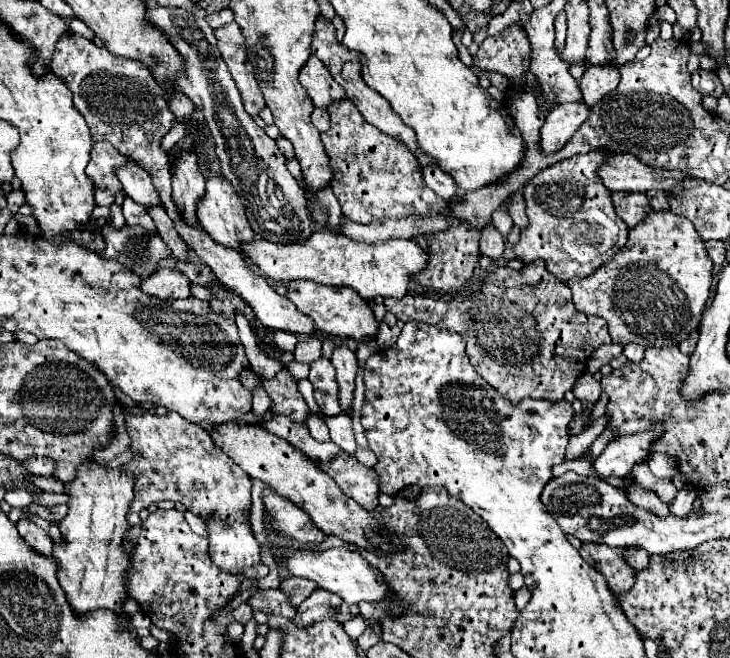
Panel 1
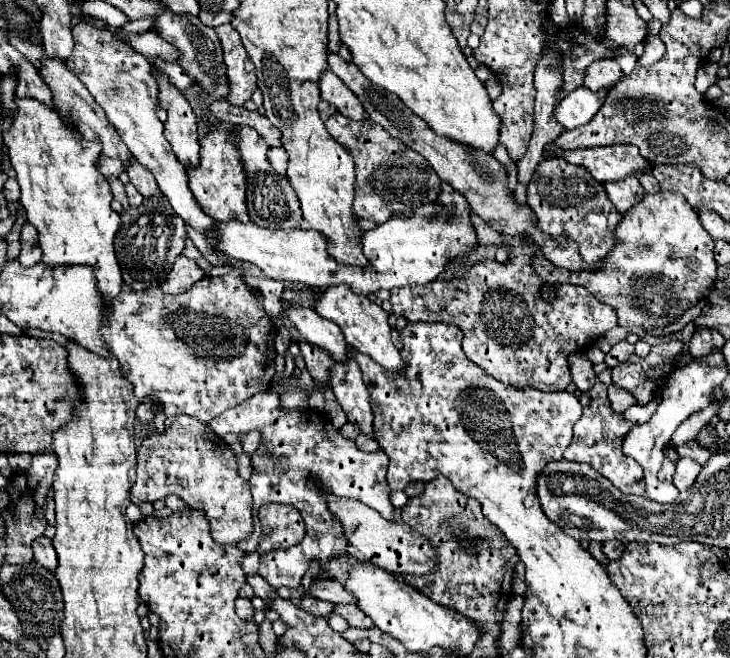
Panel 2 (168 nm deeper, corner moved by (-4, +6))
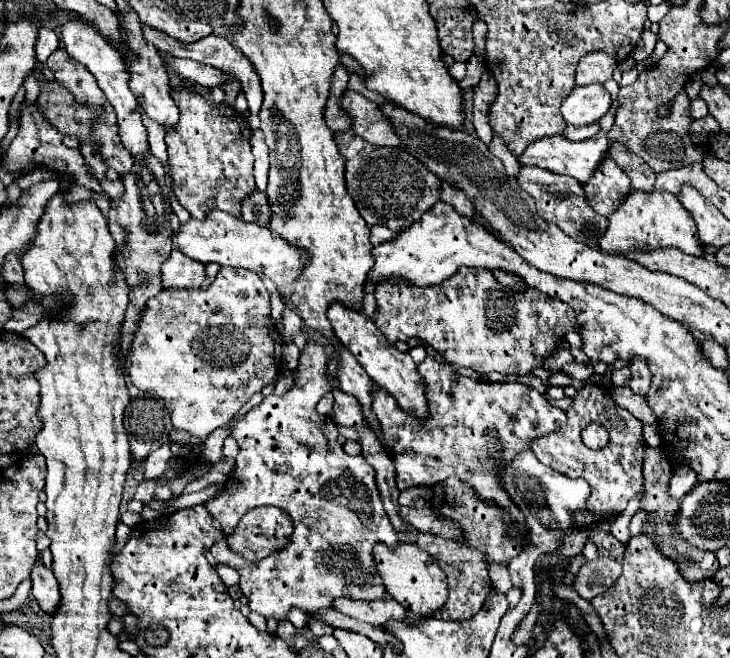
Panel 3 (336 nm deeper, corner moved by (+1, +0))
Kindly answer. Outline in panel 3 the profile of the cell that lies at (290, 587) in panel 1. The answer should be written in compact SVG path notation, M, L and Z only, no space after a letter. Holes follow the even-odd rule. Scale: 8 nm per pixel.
M337 598L337 602L333 602L333 606L337 610L341 610L343 614L369 622L373 626L383 626L389 620L403 620L407 622L407 612L405 608L395 602L393 598L387 600L373 600L373 602L353 602L353 600L345 600L345 598Z

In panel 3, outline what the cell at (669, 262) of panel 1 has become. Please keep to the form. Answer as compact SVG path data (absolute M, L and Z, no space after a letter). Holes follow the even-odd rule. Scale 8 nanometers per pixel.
M631 190L619 204L619 208L607 218L609 226L605 234L599 238L599 246L603 252L625 252L625 250L651 250L651 248L679 248L681 252L701 256L703 246L697 238L697 228L693 218L689 218L689 212L681 206L677 196L671 192L651 190Z

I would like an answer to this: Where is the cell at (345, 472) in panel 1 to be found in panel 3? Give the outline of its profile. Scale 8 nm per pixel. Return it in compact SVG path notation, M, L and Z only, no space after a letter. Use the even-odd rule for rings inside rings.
M307 340L305 350L299 354L299 366L293 372L293 386L283 396L265 396L259 406L249 410L241 420L231 422L231 436L239 442L239 454L235 458L235 470L227 480L227 490L217 498L205 502L207 512L221 524L223 534L233 534L239 518L257 506L277 506L285 510L293 522L293 532L289 542L275 552L271 558L259 562L247 562L238 554L229 550L225 541L219 541L211 554L219 564L230 566L239 572L239 588L249 600L249 608L265 618L275 618L277 622L285 620L291 608L299 608L307 614L317 610L331 608L335 598L351 600L383 600L387 590L377 572L373 560L373 546L385 544L389 548L399 546L399 536L393 530L389 516L385 514L377 484L375 472L365 462L363 456L347 456L337 446L337 426L329 416L317 414L317 402L331 390L327 376L327 348L317 340Z

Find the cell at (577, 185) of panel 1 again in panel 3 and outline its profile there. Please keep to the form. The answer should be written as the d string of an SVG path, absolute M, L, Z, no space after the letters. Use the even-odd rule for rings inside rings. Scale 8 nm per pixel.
M521 166L517 180L519 180L519 186L535 198L537 214L541 218L545 218L547 222L559 224L559 228L565 234L569 234L571 238L575 238L587 246L597 246L597 238L589 238L589 242L585 242L585 238L581 238L581 222L585 222L585 218L589 218L589 222L599 226L599 230L601 230L599 234L603 234L607 228L607 218L599 216L595 210L589 210L589 204L585 202L585 192L575 178L569 178L563 174L553 174L549 170L541 170L537 166Z

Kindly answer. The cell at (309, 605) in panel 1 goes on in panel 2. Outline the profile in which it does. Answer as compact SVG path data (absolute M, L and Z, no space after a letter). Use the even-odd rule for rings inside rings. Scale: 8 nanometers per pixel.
M334 604L334 612L332 614L342 616L350 626L360 626L360 628L374 626L374 622L356 604Z

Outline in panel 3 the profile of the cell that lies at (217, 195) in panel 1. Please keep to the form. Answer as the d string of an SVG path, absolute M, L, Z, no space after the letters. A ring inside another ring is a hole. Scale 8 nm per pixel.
M181 88L179 92L173 90L173 100L179 108L179 122L165 130L165 144L167 144L167 164L169 174L173 180L173 194L177 202L193 216L205 218L209 210L223 210L231 216L241 214L243 200L255 192L253 180L253 154L251 154L251 126L243 114L239 114L229 104L215 104L213 100L203 98L197 92Z

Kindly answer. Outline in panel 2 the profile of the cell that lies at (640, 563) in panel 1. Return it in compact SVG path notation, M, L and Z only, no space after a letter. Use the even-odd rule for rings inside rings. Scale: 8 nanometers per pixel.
M608 540L606 544L604 544L604 550L606 550L606 556L610 558L610 560L618 560L618 558L622 558L622 552L624 552L624 544L622 542L616 542L616 540Z

